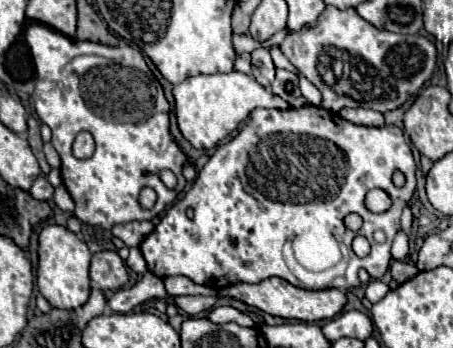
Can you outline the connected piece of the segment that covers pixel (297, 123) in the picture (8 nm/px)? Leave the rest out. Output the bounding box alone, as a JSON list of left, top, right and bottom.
[141,106,416,290]

